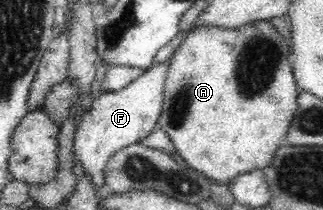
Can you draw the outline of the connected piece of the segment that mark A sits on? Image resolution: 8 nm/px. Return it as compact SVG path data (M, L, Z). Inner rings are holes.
M268 20L260 21L256 25L248 25L242 29L227 31L226 29L196 29L190 36L182 41L182 44L174 51L174 59L170 63L165 79L165 90L163 97L162 115L158 121L158 127L166 133L174 151L196 172L202 174L208 181L229 187L232 180L239 175L253 172L254 170L264 171L274 159L278 148L284 143L284 138L288 135L297 104L297 85L294 83L294 76L291 70L290 45L287 45L271 27Z

